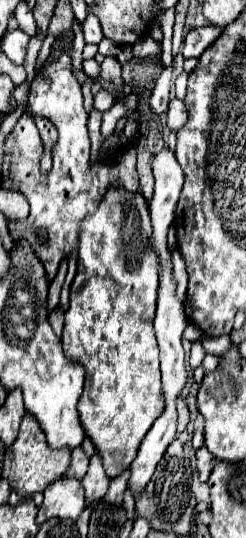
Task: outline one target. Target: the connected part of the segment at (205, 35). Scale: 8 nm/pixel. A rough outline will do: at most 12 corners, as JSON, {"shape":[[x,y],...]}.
{"shape":[[217,26],[193,28],[183,56],[199,58],[219,36]]}

